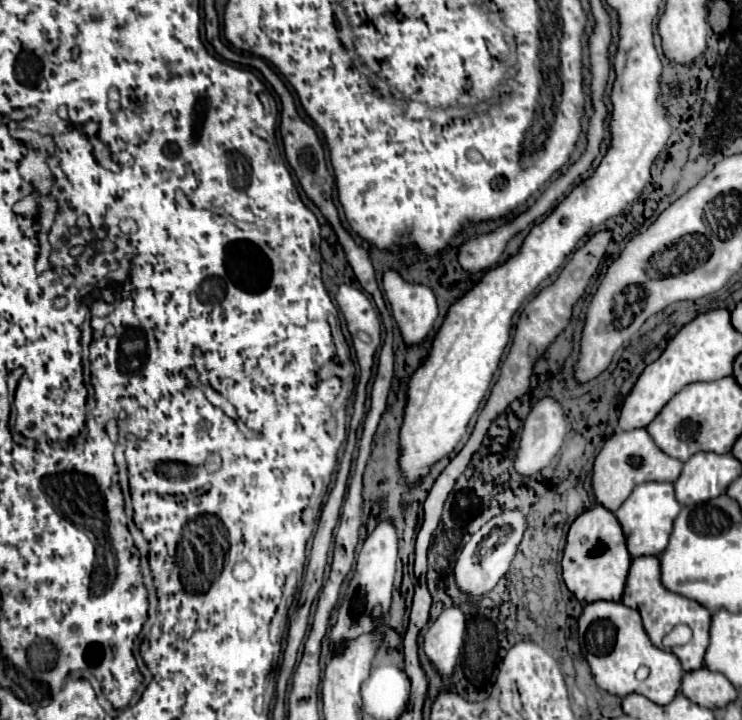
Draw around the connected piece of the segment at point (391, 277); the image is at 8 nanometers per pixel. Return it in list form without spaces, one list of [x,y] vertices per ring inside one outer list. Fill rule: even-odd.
[[[393,269],[383,275],[383,289],[405,345],[421,345],[431,333],[439,315],[431,289],[403,281]]]

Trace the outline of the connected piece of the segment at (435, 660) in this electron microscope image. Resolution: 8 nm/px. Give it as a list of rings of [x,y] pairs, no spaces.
[[[457,607],[445,609],[425,635],[425,653],[441,677],[451,677],[461,657],[467,615]]]

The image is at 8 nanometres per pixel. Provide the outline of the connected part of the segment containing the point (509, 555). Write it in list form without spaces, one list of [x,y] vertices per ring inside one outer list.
[[[505,509],[501,515],[489,519],[477,533],[473,533],[455,565],[455,583],[459,585],[459,589],[471,595],[485,595],[487,591],[491,591],[497,585],[497,581],[509,571],[525,531],[525,515],[519,509]]]

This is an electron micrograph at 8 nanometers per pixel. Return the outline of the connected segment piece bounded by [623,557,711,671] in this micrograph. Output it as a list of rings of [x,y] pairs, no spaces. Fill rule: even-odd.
[[[635,557],[631,563],[631,571],[627,577],[627,585],[625,585],[625,593],[623,593],[623,603],[631,609],[637,609],[641,613],[645,631],[649,635],[649,639],[653,641],[653,645],[661,647],[661,639],[679,623],[685,623],[691,627],[693,637],[687,645],[681,647],[673,647],[671,651],[679,657],[681,665],[685,671],[695,671],[703,667],[703,657],[709,645],[709,627],[711,627],[711,613],[699,605],[697,601],[691,601],[687,597],[681,597],[677,593],[671,593],[669,589],[665,589],[661,585],[659,579],[659,559],[657,557]]]

